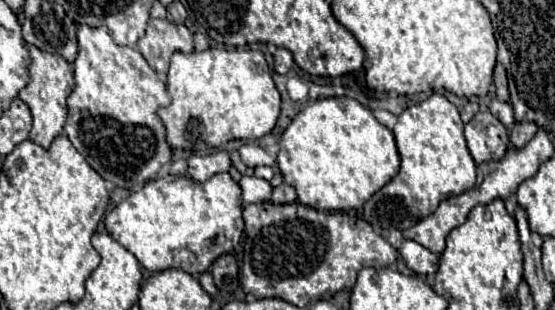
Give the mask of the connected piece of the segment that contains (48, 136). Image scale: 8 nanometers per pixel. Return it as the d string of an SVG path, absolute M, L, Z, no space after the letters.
M28 45L30 51L30 83L20 91L20 99L30 107L32 113L32 131L30 131L30 139L42 147L50 147L50 143L54 141L56 135L62 133L64 123L66 123L66 99L70 95L70 91L74 89L74 71L72 65L62 59L60 55L42 51L34 45Z

